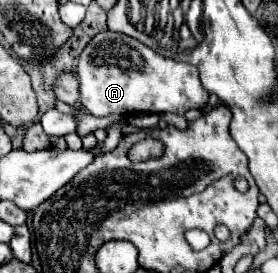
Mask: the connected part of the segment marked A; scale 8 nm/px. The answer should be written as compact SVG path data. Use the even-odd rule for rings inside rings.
M98 32L80 54L78 64L80 80L80 102L92 116L120 114L124 118L134 114L164 114L172 112L184 116L184 112L198 108L204 110L208 104L208 92L204 90L198 68L186 62L176 62L156 54L136 38L118 32ZM122 68L144 68L144 70L122 70Z

